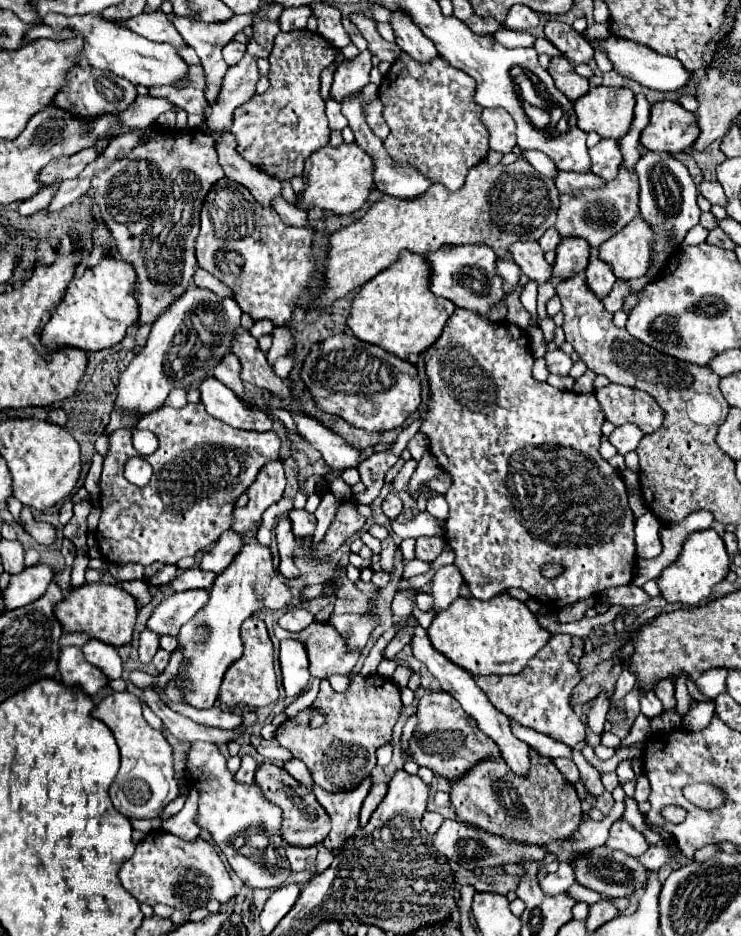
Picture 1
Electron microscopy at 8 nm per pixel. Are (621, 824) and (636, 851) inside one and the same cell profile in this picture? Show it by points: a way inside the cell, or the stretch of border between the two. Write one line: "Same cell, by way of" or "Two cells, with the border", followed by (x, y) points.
Same cell, by way of (632, 837)

